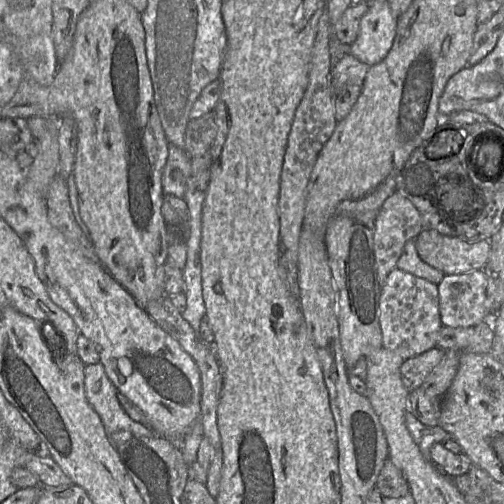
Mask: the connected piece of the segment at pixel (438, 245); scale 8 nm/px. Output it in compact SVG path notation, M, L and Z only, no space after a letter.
M427 228L414 243L421 259L445 275L483 270L491 250L489 240L468 241Z

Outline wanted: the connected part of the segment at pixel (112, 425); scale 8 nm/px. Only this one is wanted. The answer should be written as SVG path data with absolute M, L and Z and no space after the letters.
M101 363L84 368L85 395L97 412L109 437L118 431L130 431L134 436L154 438L159 436L148 425L129 417L118 399L118 390L106 375Z

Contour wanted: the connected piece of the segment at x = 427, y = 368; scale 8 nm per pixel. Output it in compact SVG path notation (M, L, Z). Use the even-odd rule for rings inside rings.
M436 347L403 362L400 372L408 392L423 385L429 374L440 364L445 353L445 349Z

